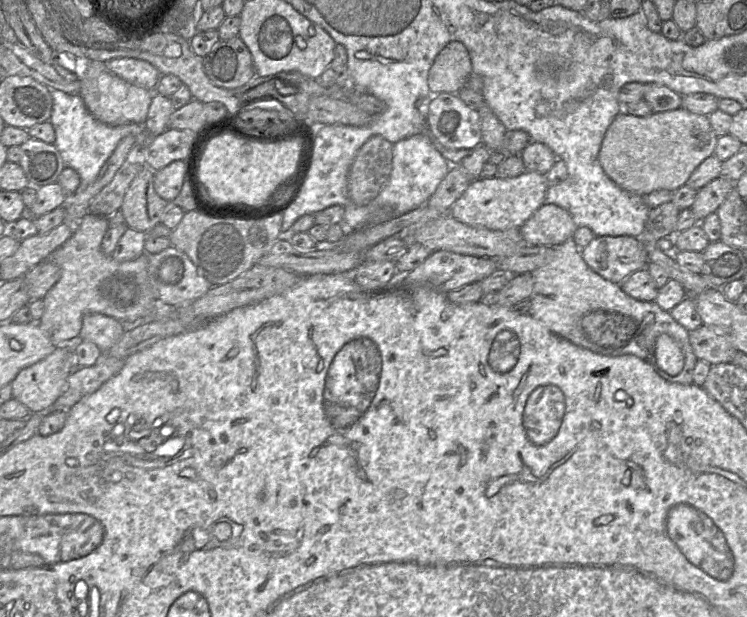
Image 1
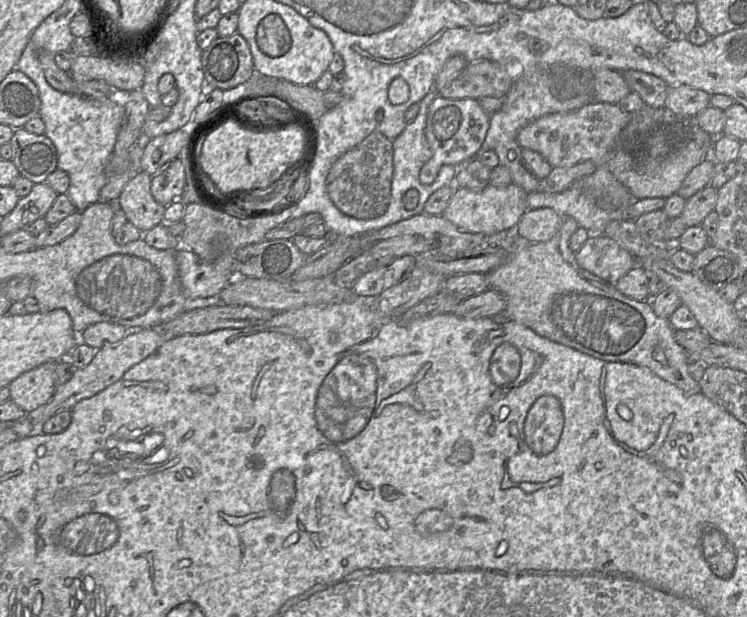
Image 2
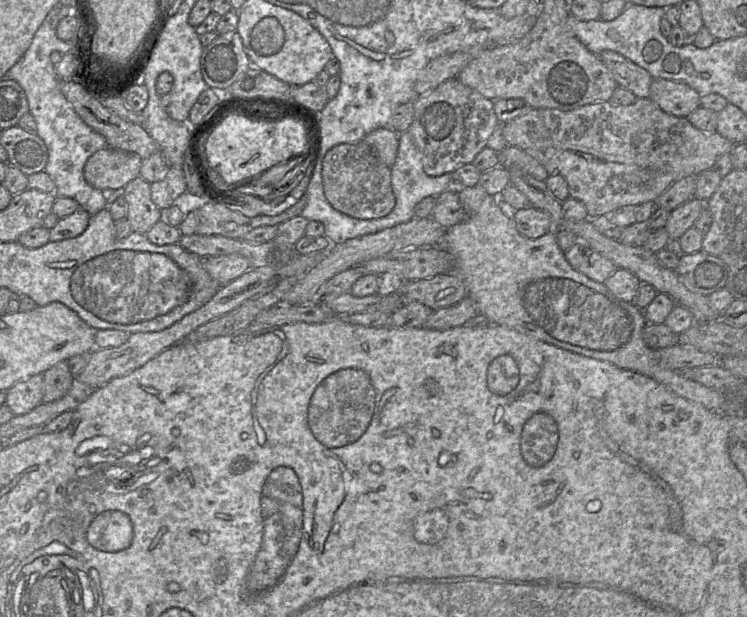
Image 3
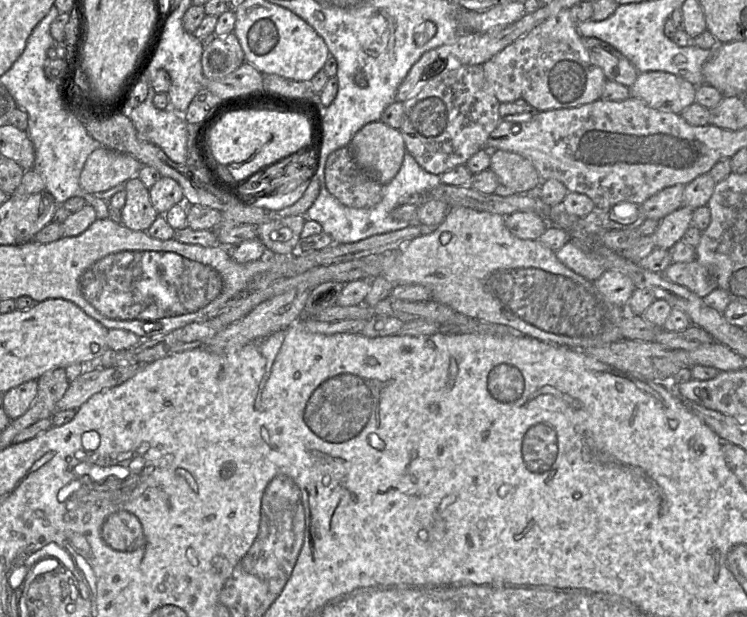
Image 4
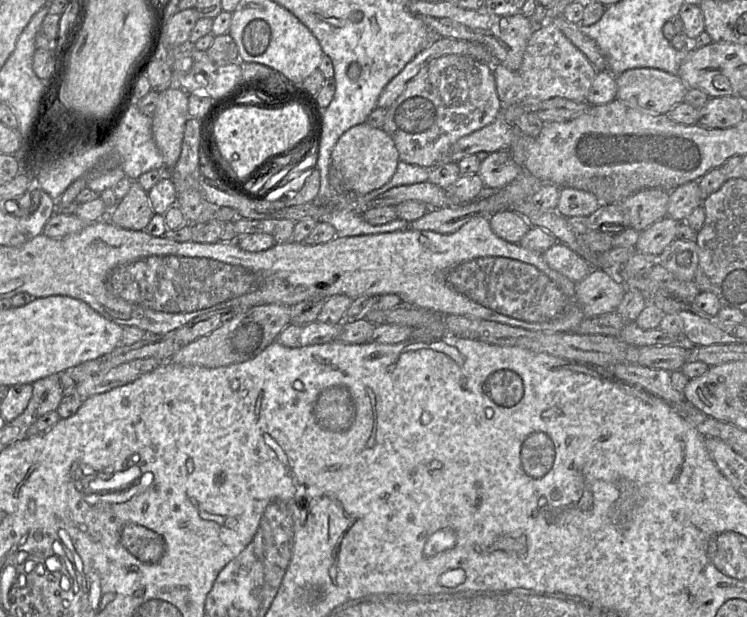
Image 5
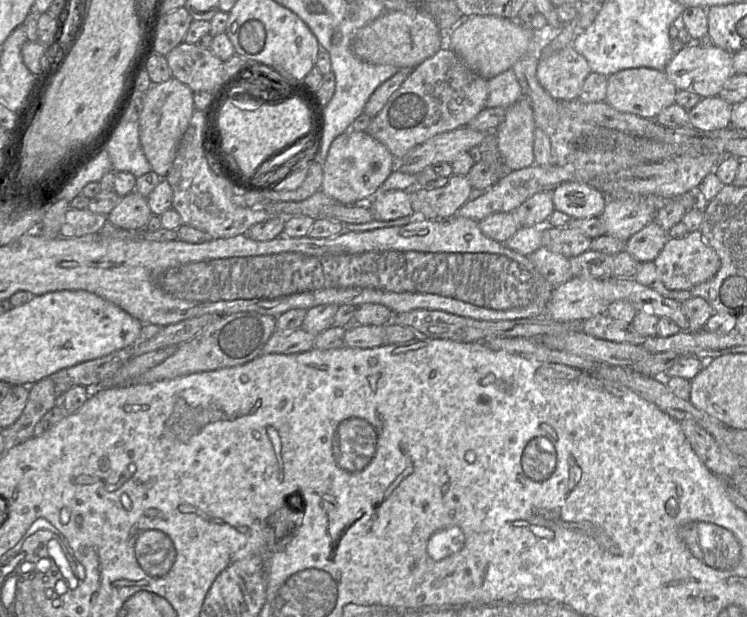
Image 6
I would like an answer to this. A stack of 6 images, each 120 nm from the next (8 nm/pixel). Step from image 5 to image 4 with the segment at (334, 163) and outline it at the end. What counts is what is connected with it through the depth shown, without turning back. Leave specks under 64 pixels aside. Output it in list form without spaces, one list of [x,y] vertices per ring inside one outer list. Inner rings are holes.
[[[380,121],[360,129],[348,149],[357,166],[382,186],[395,178],[407,152],[400,131]]]

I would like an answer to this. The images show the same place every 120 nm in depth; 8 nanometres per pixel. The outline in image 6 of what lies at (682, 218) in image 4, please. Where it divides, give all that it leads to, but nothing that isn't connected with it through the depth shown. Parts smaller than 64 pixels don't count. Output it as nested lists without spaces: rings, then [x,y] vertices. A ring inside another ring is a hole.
[[[653,221],[626,241],[625,251],[639,263],[653,262],[668,238],[668,233]]]

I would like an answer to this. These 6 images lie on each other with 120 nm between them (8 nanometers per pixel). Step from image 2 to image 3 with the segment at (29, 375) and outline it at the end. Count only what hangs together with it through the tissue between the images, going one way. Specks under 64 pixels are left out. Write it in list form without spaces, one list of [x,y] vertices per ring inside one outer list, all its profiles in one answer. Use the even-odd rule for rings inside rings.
[[[33,375],[15,383],[7,390],[5,404],[14,415],[30,412],[43,403],[43,375]]]

